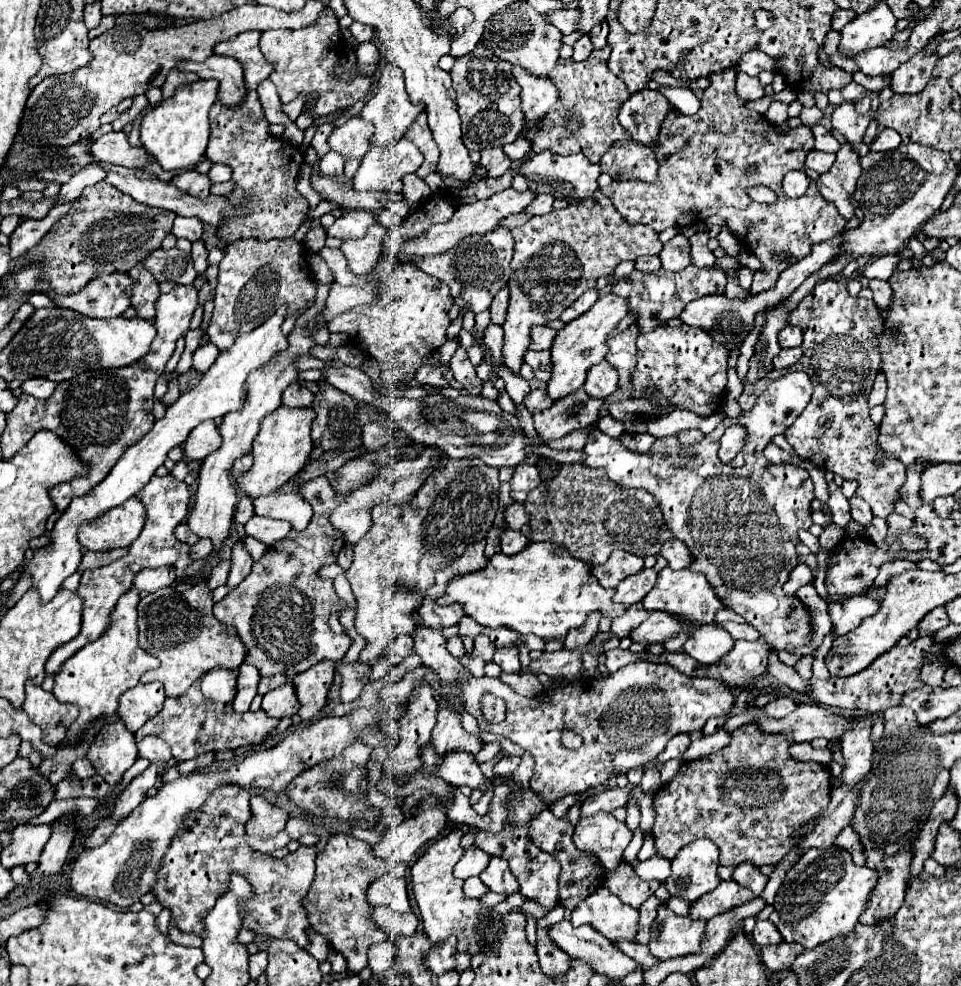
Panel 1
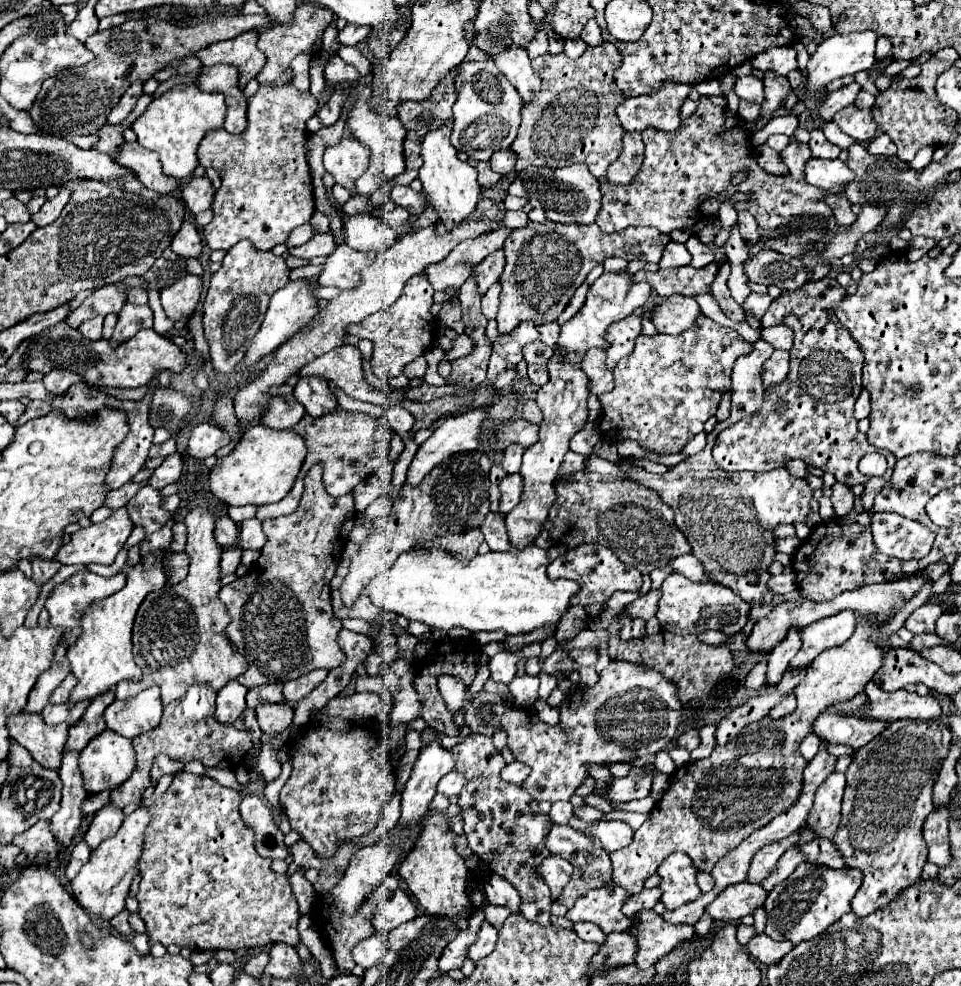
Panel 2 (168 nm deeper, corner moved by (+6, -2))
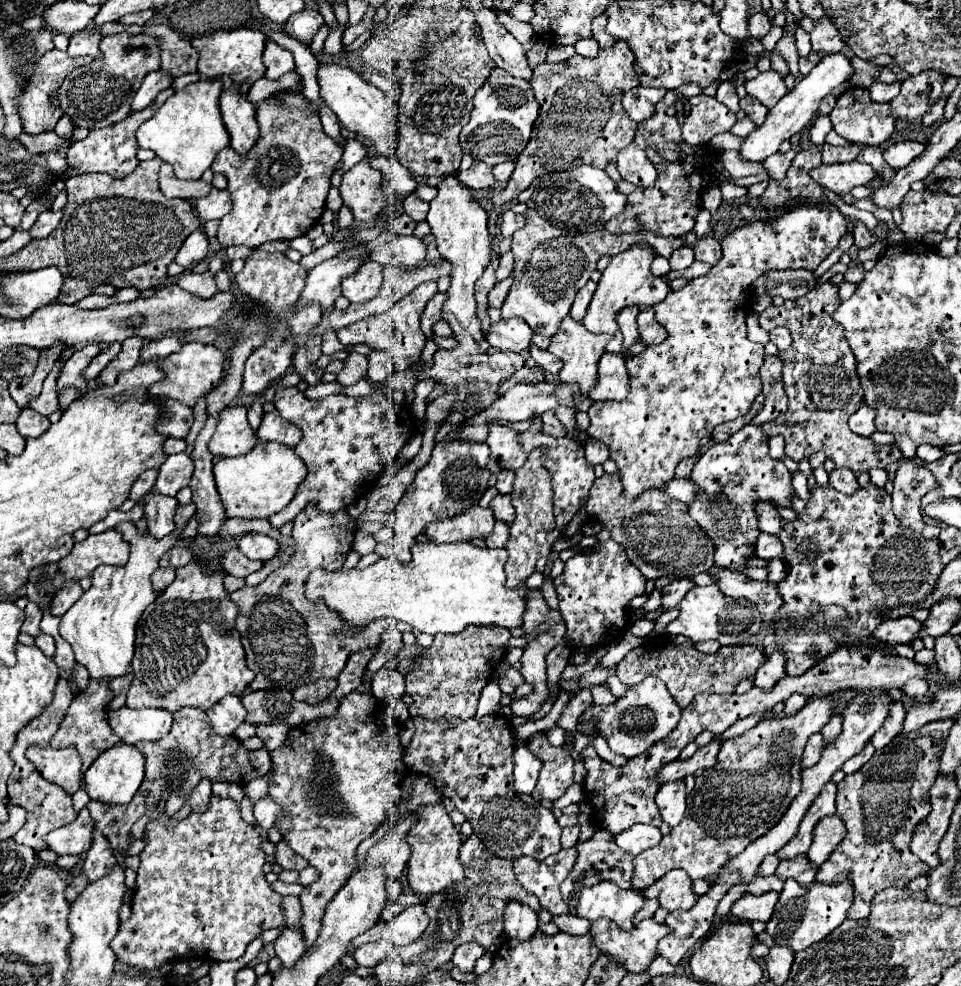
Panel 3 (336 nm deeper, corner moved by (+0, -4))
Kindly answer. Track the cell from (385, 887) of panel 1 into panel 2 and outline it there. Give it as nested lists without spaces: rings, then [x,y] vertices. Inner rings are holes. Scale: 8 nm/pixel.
[[[396,890],[386,904],[380,904],[374,910],[372,924],[374,924],[376,932],[390,934],[390,930],[398,928],[404,922],[414,920],[416,916],[418,916],[418,908],[410,900],[410,896],[404,890]]]

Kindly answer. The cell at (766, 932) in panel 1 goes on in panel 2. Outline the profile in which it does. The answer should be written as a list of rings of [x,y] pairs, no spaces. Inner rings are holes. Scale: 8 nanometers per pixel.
[[[758,934],[750,940],[750,944],[746,948],[748,948],[750,956],[754,956],[758,962],[770,966],[770,964],[778,964],[794,946],[786,940],[784,942],[774,942],[766,934]]]

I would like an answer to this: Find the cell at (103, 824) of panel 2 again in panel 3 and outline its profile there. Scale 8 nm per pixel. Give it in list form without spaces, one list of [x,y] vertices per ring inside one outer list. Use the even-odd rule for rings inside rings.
[[[94,830],[92,846],[84,858],[84,868],[82,868],[84,874],[88,876],[88,880],[96,880],[104,872],[108,872],[108,868],[112,868],[112,864],[116,864],[116,858],[112,854],[112,846],[110,846],[108,838],[104,838],[104,834]]]

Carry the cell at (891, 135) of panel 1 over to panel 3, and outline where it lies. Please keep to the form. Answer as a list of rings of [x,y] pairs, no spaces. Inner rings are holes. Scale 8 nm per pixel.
[[[892,142],[892,144],[886,144],[884,146],[884,160],[888,162],[888,166],[892,168],[904,168],[908,166],[920,152],[924,150],[924,144],[920,142]]]

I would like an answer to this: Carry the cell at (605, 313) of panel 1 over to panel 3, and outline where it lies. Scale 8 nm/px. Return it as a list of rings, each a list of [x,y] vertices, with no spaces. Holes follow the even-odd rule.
[[[638,244],[638,246],[628,248],[622,254],[614,256],[612,262],[608,264],[608,268],[602,272],[602,278],[600,278],[598,288],[592,296],[592,302],[586,310],[586,316],[582,318],[582,324],[592,334],[610,334],[612,336],[612,340],[608,342],[610,352],[616,352],[616,354],[622,352],[622,336],[620,336],[620,330],[616,324],[618,312],[628,306],[636,306],[636,304],[652,304],[654,306],[660,300],[664,300],[664,296],[670,292],[668,282],[652,276],[652,272],[650,272],[652,260],[654,260],[652,248],[644,248],[642,244]]]

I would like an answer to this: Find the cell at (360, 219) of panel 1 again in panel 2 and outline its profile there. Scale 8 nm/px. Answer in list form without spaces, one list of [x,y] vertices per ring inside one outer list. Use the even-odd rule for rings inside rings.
[[[372,214],[350,216],[344,222],[344,236],[346,244],[358,252],[382,252],[398,240],[398,234]]]

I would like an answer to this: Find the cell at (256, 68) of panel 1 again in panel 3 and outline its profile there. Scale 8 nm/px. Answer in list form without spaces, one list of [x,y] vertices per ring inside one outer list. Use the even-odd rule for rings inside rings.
[[[236,28],[228,32],[214,32],[202,38],[194,38],[192,46],[200,52],[198,60],[198,72],[204,78],[216,78],[216,76],[230,76],[234,82],[240,82],[240,94],[248,94],[250,86],[264,76],[266,66],[262,62],[262,52],[266,44],[266,34],[260,30],[250,30],[250,28]]]

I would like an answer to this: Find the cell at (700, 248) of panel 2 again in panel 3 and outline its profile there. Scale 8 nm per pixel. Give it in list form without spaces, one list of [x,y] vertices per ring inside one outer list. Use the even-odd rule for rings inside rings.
[[[706,236],[700,238],[694,246],[694,256],[698,262],[708,262],[708,264],[716,264],[722,258],[722,250],[720,250],[720,242],[714,236]]]

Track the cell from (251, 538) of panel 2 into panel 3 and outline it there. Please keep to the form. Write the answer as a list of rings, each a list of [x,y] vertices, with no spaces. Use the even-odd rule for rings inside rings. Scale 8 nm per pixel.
[[[250,532],[250,534],[244,534],[238,542],[240,550],[252,558],[252,560],[270,560],[276,556],[278,552],[278,542],[266,534],[256,534],[256,532]]]

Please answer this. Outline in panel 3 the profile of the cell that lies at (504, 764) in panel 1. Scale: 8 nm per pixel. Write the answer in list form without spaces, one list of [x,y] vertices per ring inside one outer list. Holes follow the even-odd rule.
[[[518,746],[514,752],[514,788],[520,794],[532,794],[540,772],[540,760],[528,752],[528,748]]]

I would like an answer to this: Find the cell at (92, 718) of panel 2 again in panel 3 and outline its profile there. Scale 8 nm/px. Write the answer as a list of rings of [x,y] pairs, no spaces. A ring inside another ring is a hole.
[[[128,672],[128,676],[120,676],[120,678],[116,678],[116,680],[110,680],[110,690],[114,692],[114,698],[112,698],[112,702],[108,704],[108,708],[106,710],[112,710],[112,708],[116,708],[116,706],[122,706],[124,702],[126,702],[126,690],[128,690],[128,686],[130,686],[130,680],[132,680],[132,672]]]

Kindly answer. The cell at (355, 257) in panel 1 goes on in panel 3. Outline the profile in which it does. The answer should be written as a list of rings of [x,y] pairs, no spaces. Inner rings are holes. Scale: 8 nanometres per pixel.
[[[366,258],[356,274],[342,280],[342,296],[350,302],[368,302],[372,300],[382,286],[384,266]]]

